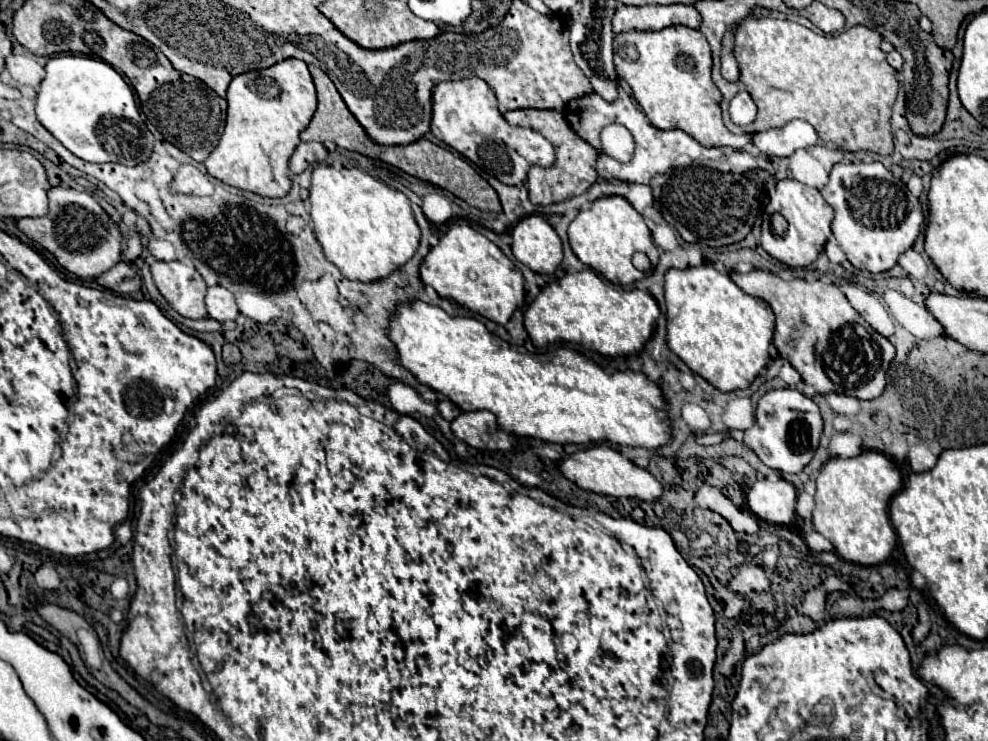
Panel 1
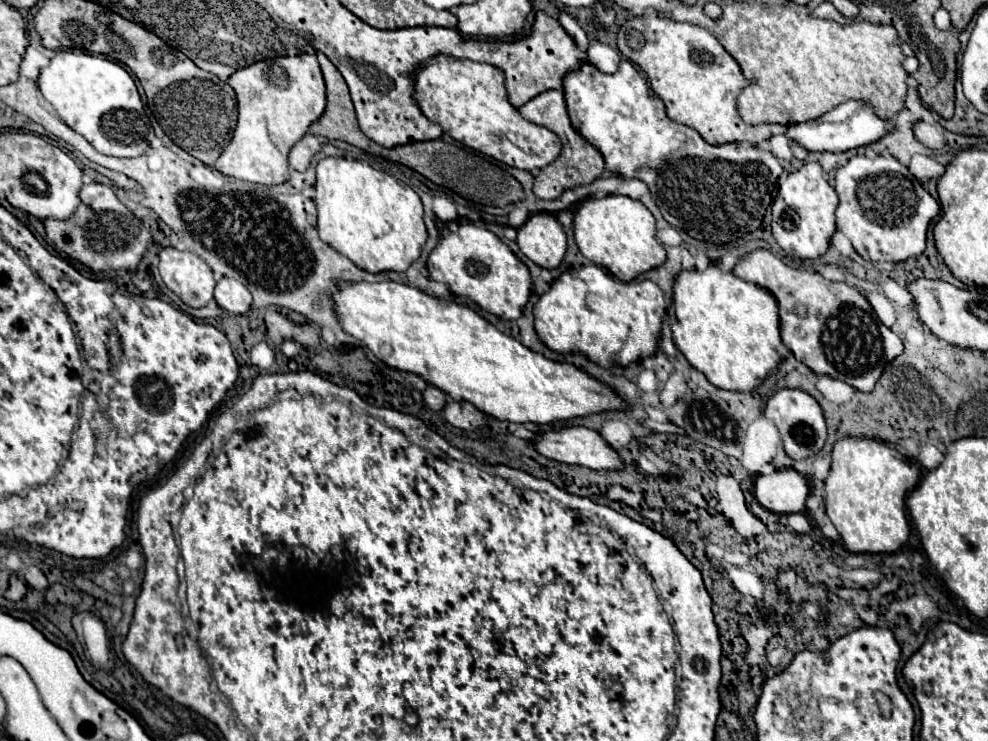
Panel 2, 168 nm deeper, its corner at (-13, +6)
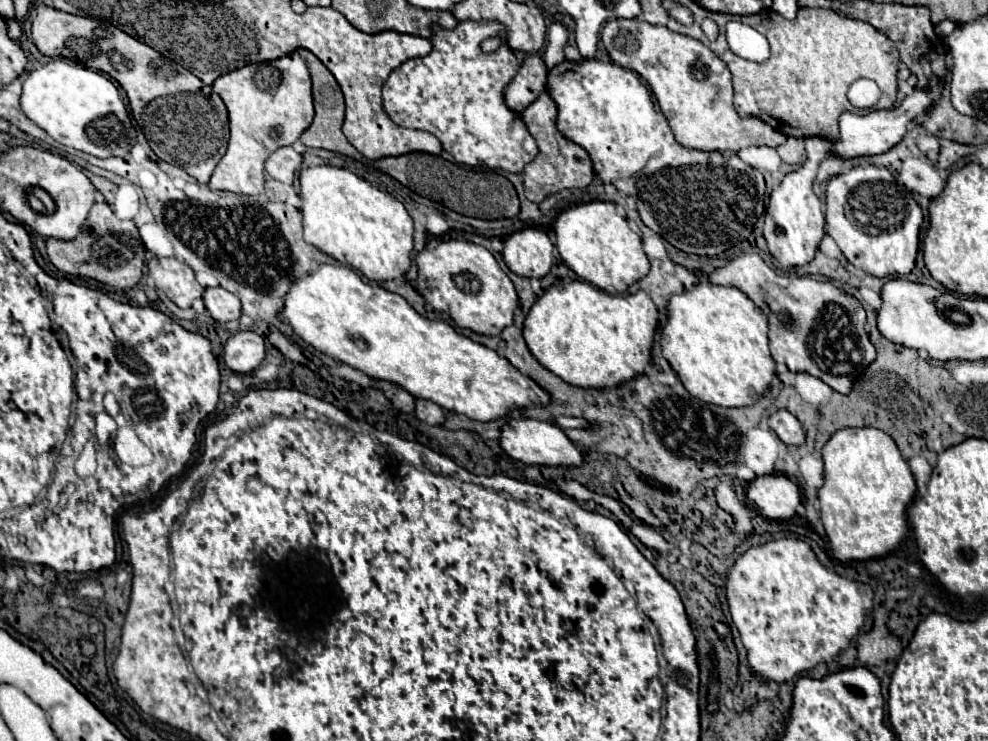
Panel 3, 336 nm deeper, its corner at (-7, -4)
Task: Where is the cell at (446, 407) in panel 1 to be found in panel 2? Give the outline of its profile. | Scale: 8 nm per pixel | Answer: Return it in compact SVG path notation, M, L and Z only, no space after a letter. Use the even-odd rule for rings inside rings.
M427 386L423 392L423 402L425 402L425 406L429 406L431 410L443 410L443 406L445 406L445 402L447 402L447 396L441 392L441 390L437 390L437 388L433 388L433 386Z

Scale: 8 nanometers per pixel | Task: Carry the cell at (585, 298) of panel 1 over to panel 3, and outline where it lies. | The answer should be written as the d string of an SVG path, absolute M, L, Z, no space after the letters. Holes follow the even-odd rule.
M585 280L557 282L533 304L523 336L533 356L571 386L611 388L641 374L651 358L657 308L643 292L607 294Z

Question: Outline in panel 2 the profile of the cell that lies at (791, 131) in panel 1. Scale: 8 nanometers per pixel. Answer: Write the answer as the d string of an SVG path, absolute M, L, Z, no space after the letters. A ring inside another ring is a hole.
M847 100L845 104L833 108L831 112L823 114L817 120L805 122L805 124L793 124L787 128L787 138L797 140L801 146L805 146L809 152L847 152L859 146L867 146L873 144L877 140L881 140L889 130L893 128L893 122L883 120L875 108L867 102L859 102L859 100Z

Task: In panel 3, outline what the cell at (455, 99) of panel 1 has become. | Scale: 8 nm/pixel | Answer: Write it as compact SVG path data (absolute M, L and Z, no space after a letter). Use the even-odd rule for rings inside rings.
M459 22L453 30L433 30L433 50L423 58L403 62L387 78L383 86L383 106L399 126L431 132L443 144L443 150L447 150L459 164L521 172L537 156L539 148L521 116L511 112L503 100L503 88L513 80L519 68L513 52L509 46L501 46L491 54L481 50L483 40L499 34L503 34L503 26L499 22Z

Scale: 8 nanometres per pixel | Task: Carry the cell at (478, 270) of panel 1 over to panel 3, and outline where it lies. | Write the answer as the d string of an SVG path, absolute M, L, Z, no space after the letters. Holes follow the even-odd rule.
M430 239L425 250L421 250L415 260L419 266L419 278L417 278L419 288L417 290L433 310L441 310L441 312L449 314L459 326L471 328L471 330L475 330L479 334L487 334L487 336L501 334L503 328L513 324L513 312L519 306L515 286L509 280L509 276L501 270L501 266L497 264L497 260L493 258L493 254L487 248L477 246L467 240Z

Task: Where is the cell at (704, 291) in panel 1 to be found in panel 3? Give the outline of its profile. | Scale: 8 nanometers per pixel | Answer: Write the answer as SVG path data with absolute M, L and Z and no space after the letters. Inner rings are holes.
M701 282L691 290L671 296L667 306L668 322L662 330L661 348L663 355L683 386L697 398L717 406L751 406L769 388L775 376L775 360L769 352L769 324L767 316L755 302L733 286L717 286L711 282Z

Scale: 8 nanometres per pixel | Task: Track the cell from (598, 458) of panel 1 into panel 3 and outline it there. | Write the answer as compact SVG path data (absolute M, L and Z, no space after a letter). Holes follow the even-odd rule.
M521 418L511 420L501 430L501 448L515 460L523 464L537 464L537 466L583 466L583 454L581 450L569 440L569 436L549 422L533 420L533 418Z

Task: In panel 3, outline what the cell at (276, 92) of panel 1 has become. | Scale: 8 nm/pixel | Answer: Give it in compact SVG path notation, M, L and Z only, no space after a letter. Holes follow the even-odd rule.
M293 52L285 58L261 64L247 64L213 82L213 90L223 98L229 110L231 138L229 148L211 174L211 190L229 190L239 194L261 194L265 190L265 160L281 146L289 146L313 122L311 76L305 60Z

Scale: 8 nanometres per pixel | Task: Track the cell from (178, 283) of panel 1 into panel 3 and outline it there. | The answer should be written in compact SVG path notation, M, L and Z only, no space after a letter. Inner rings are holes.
M151 258L147 268L155 286L179 308L191 308L193 302L203 296L201 284L185 262L177 258Z

